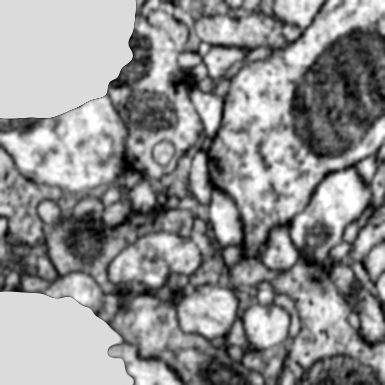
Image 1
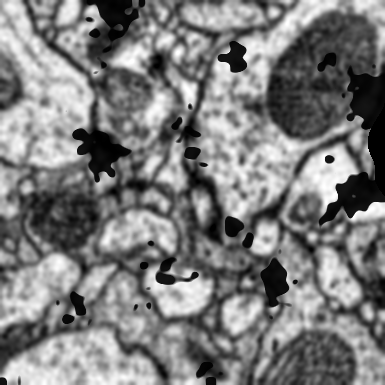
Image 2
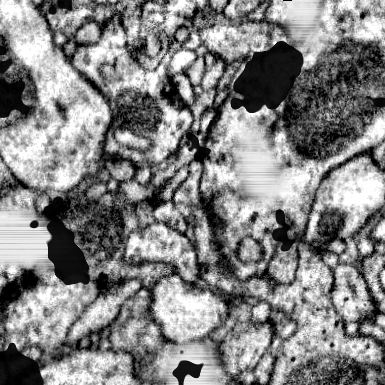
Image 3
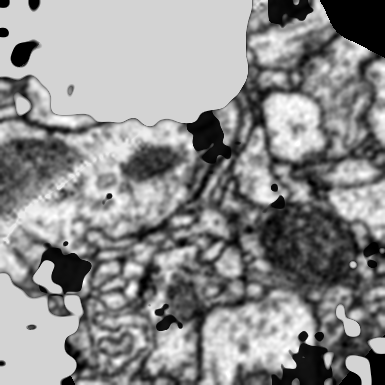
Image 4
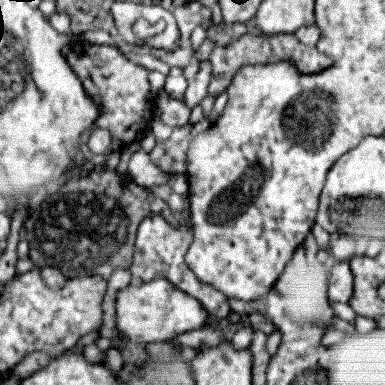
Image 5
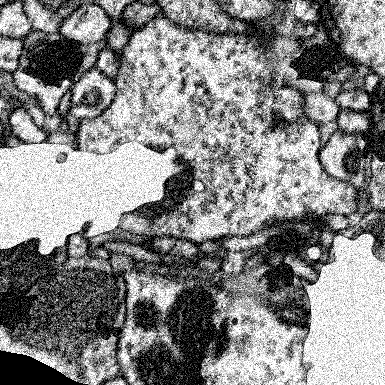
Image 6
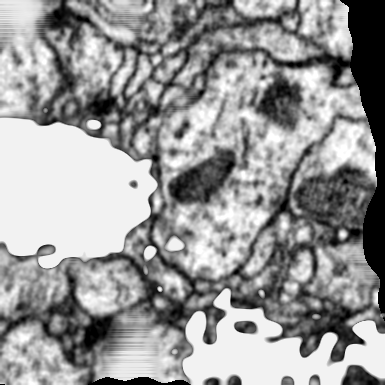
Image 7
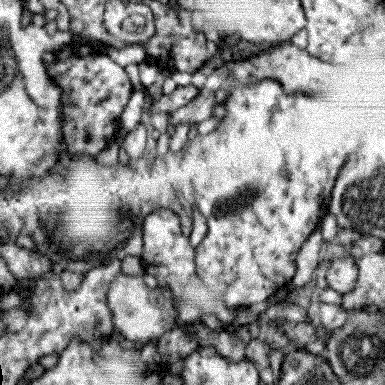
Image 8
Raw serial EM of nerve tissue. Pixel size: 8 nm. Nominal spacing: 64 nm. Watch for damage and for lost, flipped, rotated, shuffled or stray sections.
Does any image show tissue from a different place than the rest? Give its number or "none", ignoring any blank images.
6

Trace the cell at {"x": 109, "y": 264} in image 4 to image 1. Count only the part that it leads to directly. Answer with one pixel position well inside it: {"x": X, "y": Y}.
{"x": 220, "y": 59}

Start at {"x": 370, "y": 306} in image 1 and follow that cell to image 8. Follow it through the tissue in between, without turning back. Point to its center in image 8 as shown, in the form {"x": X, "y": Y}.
{"x": 343, "y": 276}

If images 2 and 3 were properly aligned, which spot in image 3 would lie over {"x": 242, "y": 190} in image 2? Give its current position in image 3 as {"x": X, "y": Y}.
{"x": 261, "y": 210}

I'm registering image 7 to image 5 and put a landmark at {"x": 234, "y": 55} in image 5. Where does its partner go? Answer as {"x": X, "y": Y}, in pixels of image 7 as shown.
{"x": 214, "y": 34}

